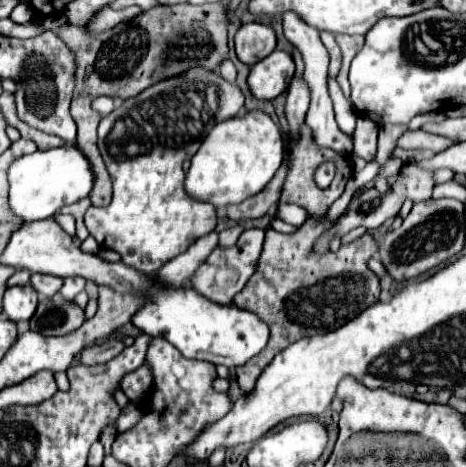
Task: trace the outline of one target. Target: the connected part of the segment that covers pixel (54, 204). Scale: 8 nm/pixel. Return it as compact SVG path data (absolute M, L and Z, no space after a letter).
M63 145L49 151L35 151L19 157L9 167L9 205L25 221L39 221L61 211L63 205L87 197L95 185L95 173L77 145Z

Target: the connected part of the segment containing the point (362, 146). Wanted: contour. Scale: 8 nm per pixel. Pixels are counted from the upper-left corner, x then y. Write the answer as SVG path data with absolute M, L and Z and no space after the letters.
M359 117L357 121L357 131L353 135L353 143L355 143L355 149L353 153L363 157L365 161L371 161L375 159L375 151L377 151L377 131L379 131L379 125L369 121L367 117Z

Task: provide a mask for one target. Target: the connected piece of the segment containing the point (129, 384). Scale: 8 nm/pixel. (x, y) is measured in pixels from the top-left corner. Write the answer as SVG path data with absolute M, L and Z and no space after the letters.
M141 365L137 371L125 375L121 379L121 389L125 391L125 395L129 397L129 401L141 401L147 391L151 389L151 371L147 369L147 365Z

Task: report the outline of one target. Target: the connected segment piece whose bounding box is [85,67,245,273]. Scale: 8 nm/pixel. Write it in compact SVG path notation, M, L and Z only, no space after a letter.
M191 67L181 75L159 81L139 95L121 101L119 107L105 115L99 123L99 151L113 181L113 199L107 207L91 205L85 213L85 225L95 241L101 241L105 249L117 251L125 265L143 273L157 273L167 261L187 251L193 241L215 231L217 209L185 191L183 161L189 153L197 153L201 137L205 137L219 121L235 117L243 109L243 103L245 97L235 83L225 81L217 71Z

